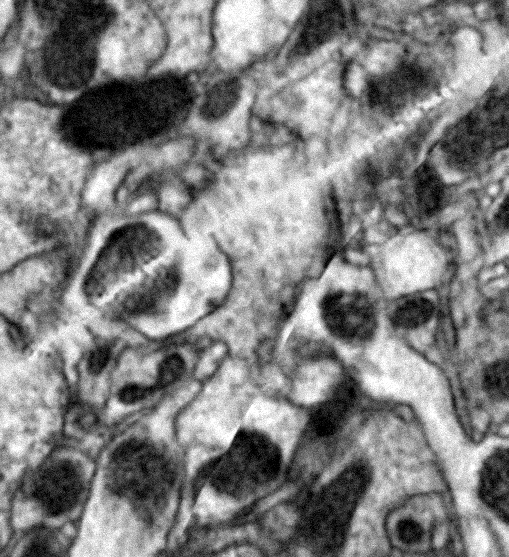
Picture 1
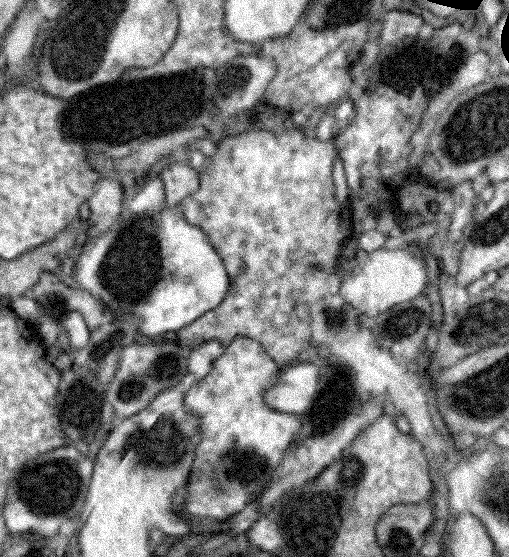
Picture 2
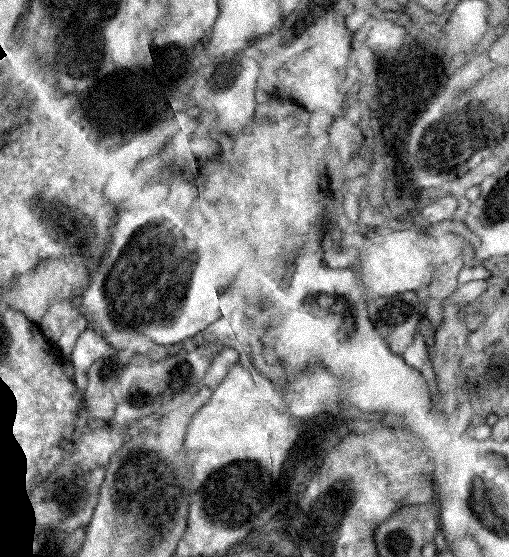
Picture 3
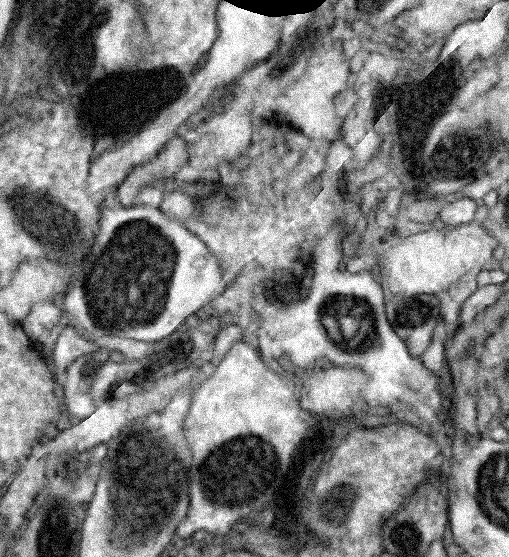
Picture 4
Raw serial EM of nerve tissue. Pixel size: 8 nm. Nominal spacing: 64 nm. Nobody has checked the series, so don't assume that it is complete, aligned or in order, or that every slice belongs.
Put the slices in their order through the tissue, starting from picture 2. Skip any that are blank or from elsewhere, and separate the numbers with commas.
2, 1, 3, 4

